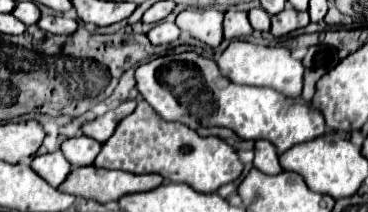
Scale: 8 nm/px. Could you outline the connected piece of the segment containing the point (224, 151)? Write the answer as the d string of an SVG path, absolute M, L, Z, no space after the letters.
M138 101L134 113L118 125L110 141L102 143L94 165L128 173L158 173L166 183L186 183L200 193L216 191L242 173L242 163L230 145L218 137L200 137L182 123L162 121L146 101Z

